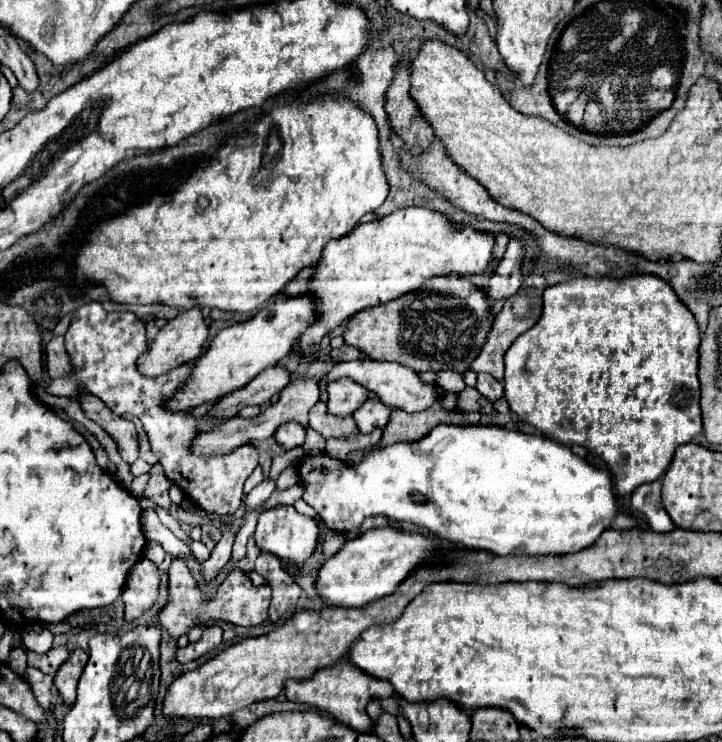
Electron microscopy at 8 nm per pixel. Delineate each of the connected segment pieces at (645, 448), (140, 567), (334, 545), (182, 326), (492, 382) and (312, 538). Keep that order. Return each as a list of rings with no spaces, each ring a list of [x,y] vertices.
[[[628,276],[622,280],[612,278],[572,278],[568,282],[548,286],[544,290],[544,316],[532,326],[504,356],[506,376],[504,376],[504,398],[510,404],[510,410],[530,426],[536,426],[550,440],[560,444],[580,444],[588,450],[594,450],[610,468],[614,476],[614,486],[620,496],[634,492],[640,484],[658,480],[670,466],[672,456],[678,446],[688,444],[702,430],[700,416],[700,384],[698,384],[698,346],[700,346],[700,328],[688,312],[688,308],[678,300],[674,290],[656,276]]]
[[[142,558],[132,566],[132,572],[126,576],[122,602],[124,602],[124,616],[126,622],[140,618],[146,610],[152,608],[152,604],[158,600],[158,588],[160,588],[160,574],[156,566]]]
[[[330,532],[328,534],[328,540],[324,542],[324,560],[330,558],[334,552],[338,552],[342,546],[344,546],[344,536],[338,534],[338,532]]]
[[[192,308],[190,312],[182,312],[180,316],[170,320],[164,328],[160,328],[156,338],[148,344],[148,352],[140,356],[136,366],[144,376],[162,376],[162,372],[170,372],[172,368],[178,368],[188,360],[196,360],[202,354],[206,338],[208,338],[208,326],[202,318],[202,312],[200,308]]]
[[[478,374],[476,390],[478,390],[480,396],[484,396],[488,402],[494,402],[494,400],[502,398],[502,384],[500,384],[494,376],[490,376],[490,374]]]
[[[286,506],[286,510],[280,510],[280,508],[264,510],[258,518],[258,526],[256,526],[256,532],[252,538],[254,538],[256,546],[260,548],[260,552],[268,552],[268,554],[274,554],[282,560],[302,564],[316,550],[318,536],[320,536],[320,530],[318,530],[316,520],[298,514],[294,510],[294,506]]]

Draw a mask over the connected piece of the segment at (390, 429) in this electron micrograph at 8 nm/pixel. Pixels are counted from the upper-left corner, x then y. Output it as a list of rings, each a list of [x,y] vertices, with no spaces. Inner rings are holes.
[[[440,402],[430,406],[428,410],[406,414],[402,410],[392,410],[390,422],[382,432],[382,440],[378,448],[386,448],[394,442],[418,442],[422,440],[434,426],[438,424],[456,424],[456,426],[474,426],[480,422],[480,414],[476,412],[452,412],[444,410]]]

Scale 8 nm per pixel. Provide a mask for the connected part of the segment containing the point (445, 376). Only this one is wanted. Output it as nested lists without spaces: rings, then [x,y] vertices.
[[[438,372],[436,384],[442,386],[446,392],[452,392],[452,394],[460,394],[460,390],[466,388],[462,376],[456,372]]]

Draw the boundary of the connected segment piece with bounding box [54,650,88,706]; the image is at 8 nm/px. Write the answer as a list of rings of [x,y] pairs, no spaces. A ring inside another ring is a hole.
[[[74,650],[70,654],[70,658],[60,666],[60,670],[54,678],[54,686],[58,688],[60,696],[64,698],[64,702],[68,706],[72,706],[74,700],[76,700],[76,686],[78,686],[78,680],[82,676],[86,662],[88,662],[88,652]]]

